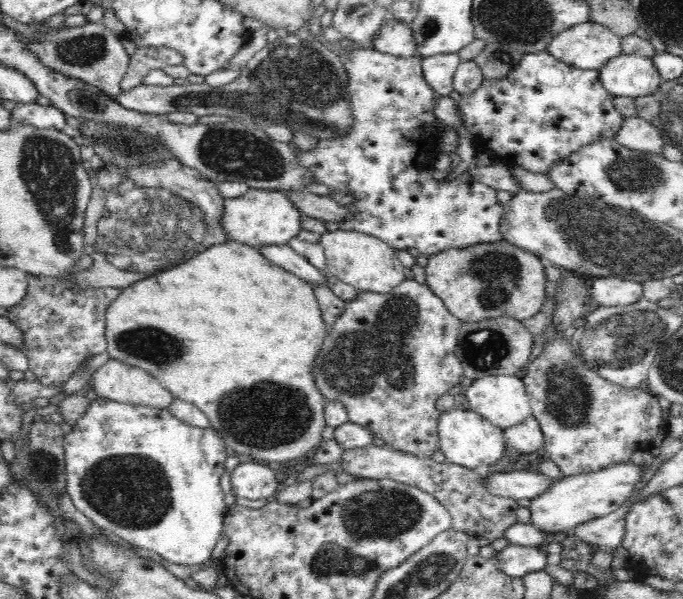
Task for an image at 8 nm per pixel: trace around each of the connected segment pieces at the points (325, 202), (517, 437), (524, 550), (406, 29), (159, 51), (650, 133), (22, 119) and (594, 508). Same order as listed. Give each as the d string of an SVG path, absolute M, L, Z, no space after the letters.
M286 192L290 197L290 201L294 203L294 207L302 213L302 216L310 216L323 220L324 222L340 222L340 220L348 220L352 216L350 205L343 206L330 195L318 195L305 192Z
M528 415L520 424L503 429L505 442L517 452L536 452L543 447L544 437L540 423L534 415Z
M509 545L500 552L495 552L492 560L496 568L508 576L523 577L530 572L538 572L548 564L543 548L532 546Z
M388 18L382 24L381 32L369 45L384 55L411 58L417 55L417 45L410 25L396 19Z
M138 47L129 61L127 74L122 80L123 91L130 90L144 83L150 72L164 69L166 66L183 65L184 55L168 47Z
M636 115L625 117L614 139L638 153L663 154L665 142L658 129L651 122Z
M36 102L17 103L11 112L13 122L30 124L36 128L54 128L62 131L66 126L66 114L53 105L42 106Z
M619 462L598 469L596 472L578 473L575 476L565 476L562 480L554 480L554 484L546 492L542 492L538 498L531 500L530 523L548 536L553 534L562 537L572 532L576 526L585 524L588 520L607 516L622 507L642 476L640 466L633 462Z

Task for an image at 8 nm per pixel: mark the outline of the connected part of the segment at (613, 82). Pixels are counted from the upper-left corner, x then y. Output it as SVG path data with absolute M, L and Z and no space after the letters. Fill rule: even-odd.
M621 54L608 60L600 70L600 81L614 96L651 95L660 88L662 77L654 67L654 61L648 56Z

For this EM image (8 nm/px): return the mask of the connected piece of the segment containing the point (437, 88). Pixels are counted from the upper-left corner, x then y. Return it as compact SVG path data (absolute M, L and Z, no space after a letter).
M458 53L423 57L422 71L426 85L439 96L448 96L453 91L453 79L461 62Z

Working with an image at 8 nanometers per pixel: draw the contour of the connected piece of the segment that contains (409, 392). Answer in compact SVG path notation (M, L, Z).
M404 280L402 284L396 286L392 292L376 293L372 291L357 291L357 296L353 300L345 300L345 309L334 321L331 329L325 334L326 340L322 344L322 350L318 352L318 360L314 360L314 382L318 390L324 395L327 401L339 400L347 410L349 421L371 430L375 436L384 440L386 446L407 452L422 458L431 458L432 454L439 448L438 438L438 416L441 412L437 409L436 402L440 396L446 394L450 388L460 385L464 376L464 369L458 355L454 352L457 345L458 332L463 326L463 322L456 318L425 284L419 284L416 280Z

